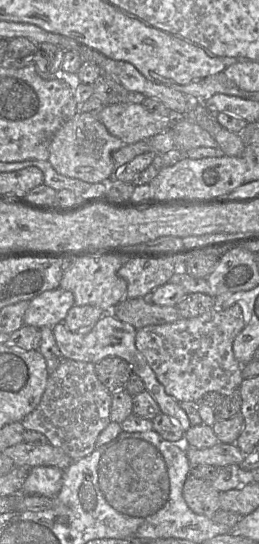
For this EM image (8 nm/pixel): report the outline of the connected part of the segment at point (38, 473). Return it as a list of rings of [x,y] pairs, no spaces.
[[[37,466],[29,470],[22,486],[24,495],[55,498],[63,485],[64,470],[54,466]]]

